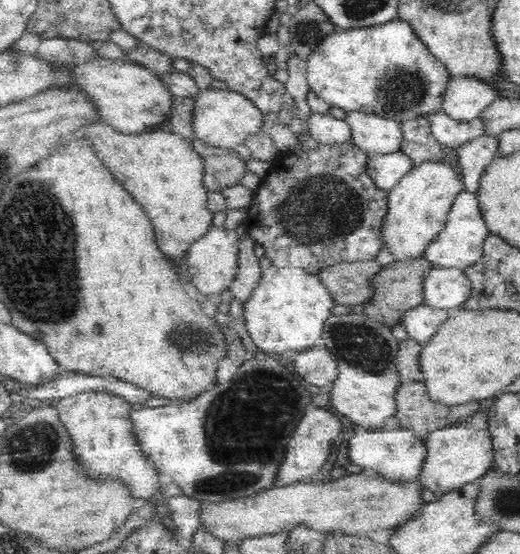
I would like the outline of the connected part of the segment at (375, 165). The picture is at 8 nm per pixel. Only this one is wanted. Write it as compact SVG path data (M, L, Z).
M404 151L372 155L368 165L377 186L387 192L397 188L401 180L410 174L410 170L417 167L414 159Z

